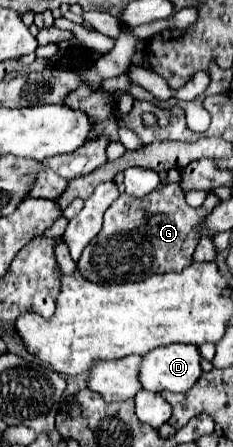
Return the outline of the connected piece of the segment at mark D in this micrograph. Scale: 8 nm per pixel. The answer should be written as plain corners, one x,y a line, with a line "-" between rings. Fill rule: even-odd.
175,343
143,355
141,385
147,391
185,393
201,377
201,351
197,345

